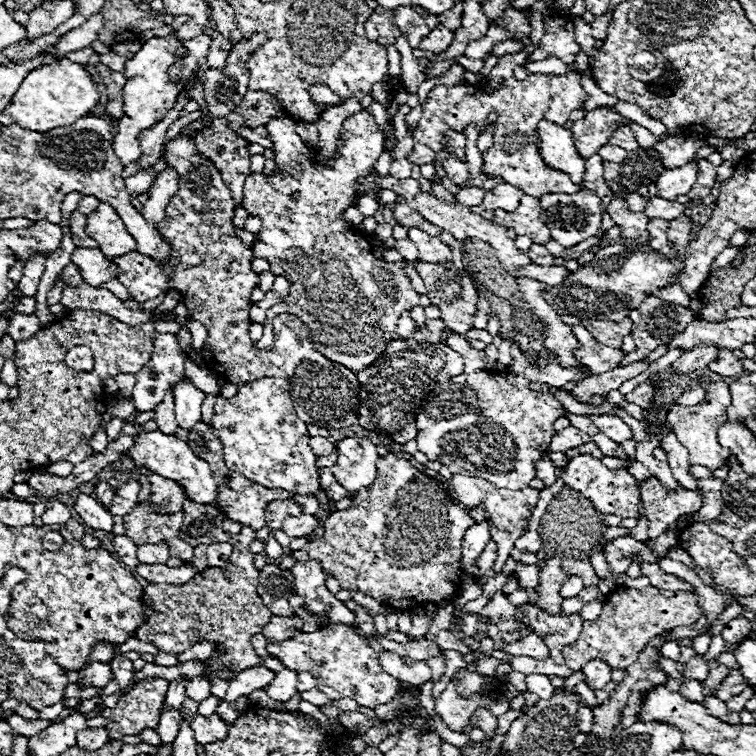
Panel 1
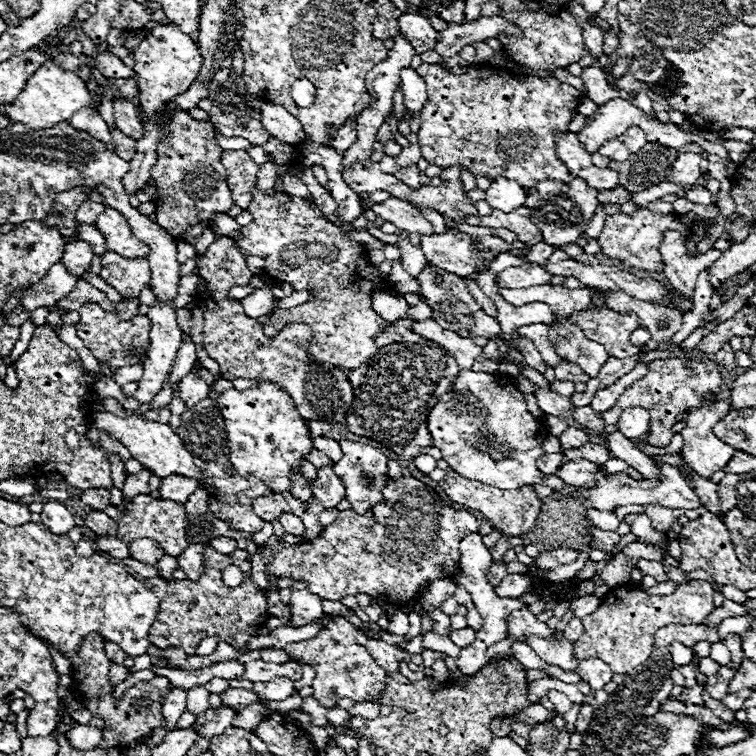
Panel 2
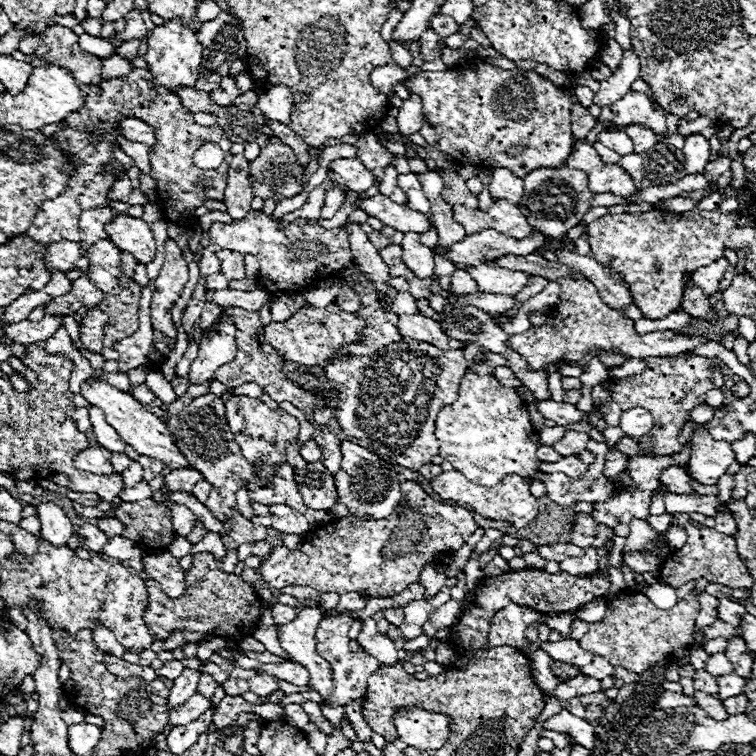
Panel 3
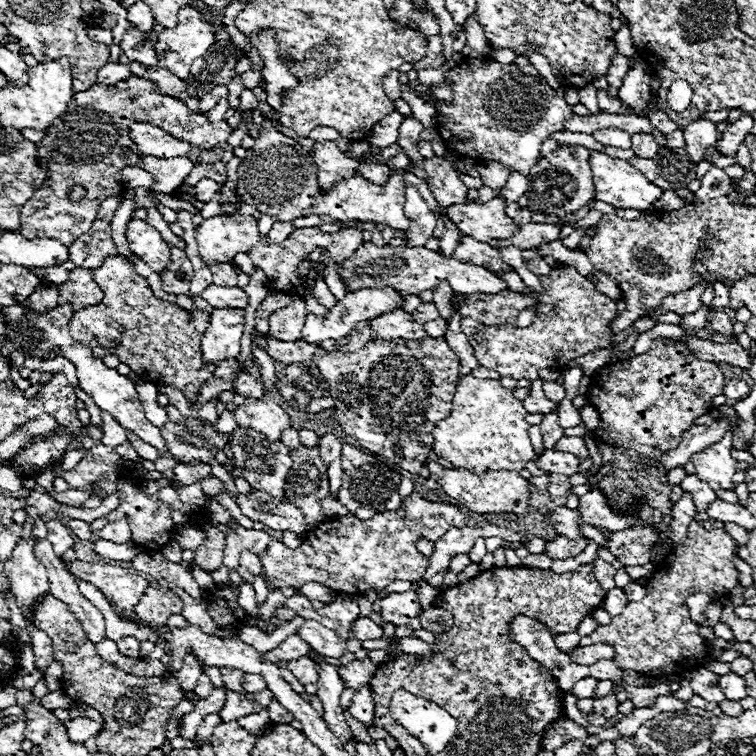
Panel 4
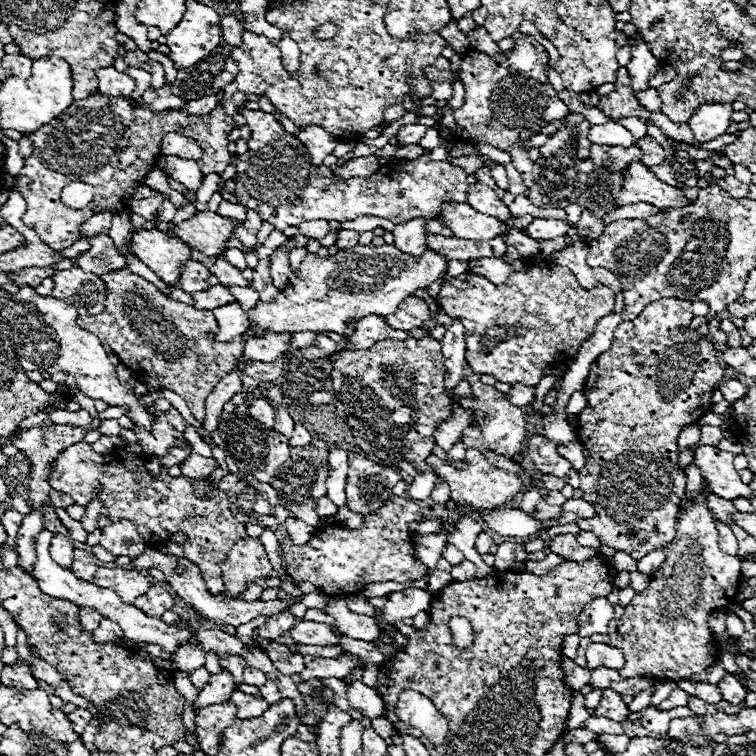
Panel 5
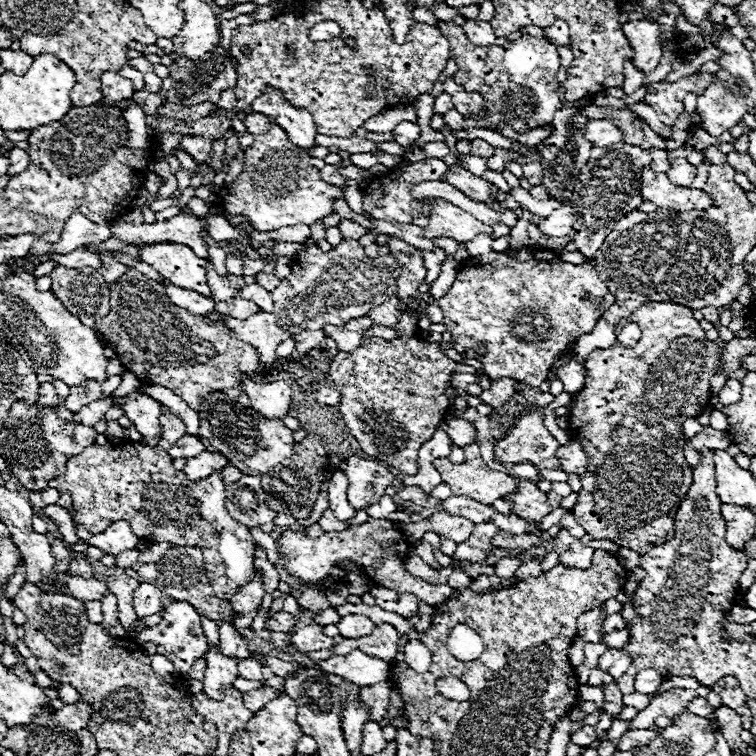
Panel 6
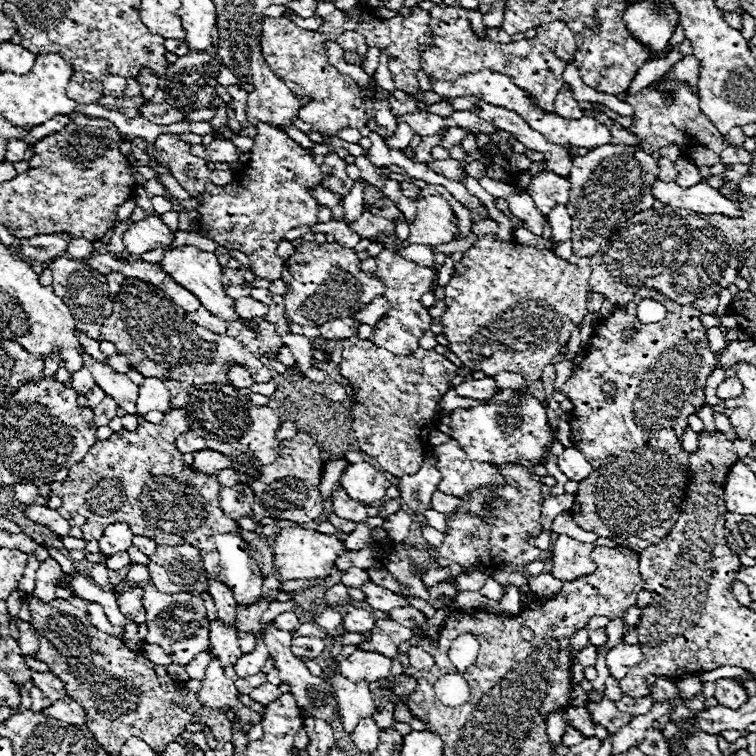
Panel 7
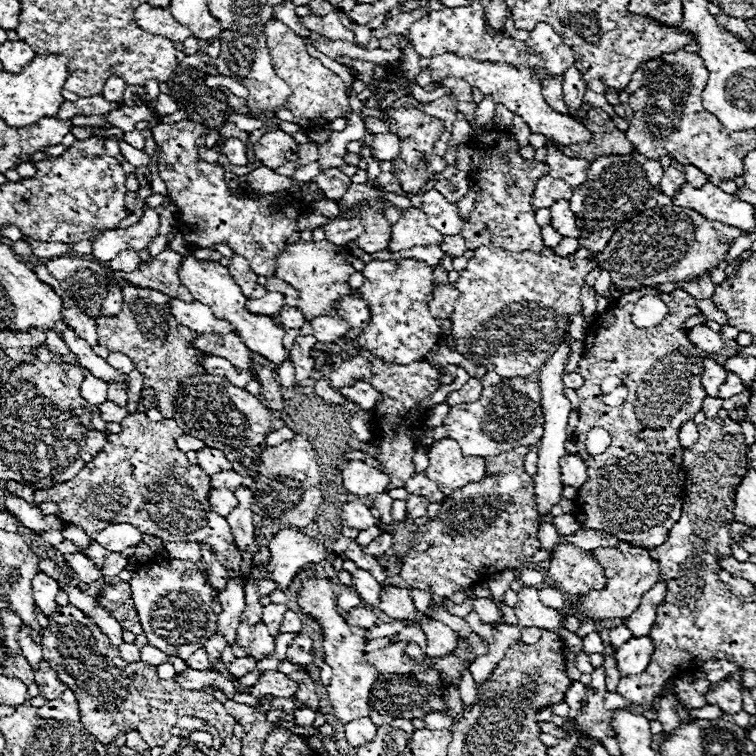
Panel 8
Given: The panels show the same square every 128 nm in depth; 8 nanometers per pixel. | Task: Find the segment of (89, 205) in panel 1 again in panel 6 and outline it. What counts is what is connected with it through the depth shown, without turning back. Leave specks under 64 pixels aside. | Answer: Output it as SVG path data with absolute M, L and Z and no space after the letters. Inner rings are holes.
M100 256L100 258L102 258L102 266L98 268L98 272L102 274L106 284L114 284L128 270L124 264L116 262L112 256Z

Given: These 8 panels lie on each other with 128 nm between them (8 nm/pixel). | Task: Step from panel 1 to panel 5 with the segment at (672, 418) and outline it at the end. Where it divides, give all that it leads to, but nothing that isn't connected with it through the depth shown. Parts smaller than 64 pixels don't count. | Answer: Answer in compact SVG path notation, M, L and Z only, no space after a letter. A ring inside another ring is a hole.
M700 446L696 450L694 464L702 470L702 476L712 484L714 494L726 500L734 498L750 498L754 490L742 482L738 470L734 468L734 456L726 450L718 450L712 446Z

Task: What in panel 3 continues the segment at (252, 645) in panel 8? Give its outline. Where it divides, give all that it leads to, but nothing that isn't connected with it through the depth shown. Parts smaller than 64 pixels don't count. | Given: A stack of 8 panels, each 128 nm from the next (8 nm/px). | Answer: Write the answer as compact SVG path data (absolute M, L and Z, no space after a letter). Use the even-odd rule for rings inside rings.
M214 394L200 396L194 402L190 402L180 414L166 420L166 424L170 426L170 434L174 434L174 444L178 446L178 450L182 450L182 454L186 454L186 458L190 462L190 468L198 470L204 476L204 480L212 484L212 492L210 492L204 505L216 520L222 522L222 536L230 538L230 540L222 540L224 548L226 550L236 550L240 544L254 544L254 542L266 540L266 536L268 536L266 528L246 520L236 510L234 492L240 486L246 486L254 478L254 468L242 458L240 452L232 454L226 446L226 444L234 442L234 436L228 428L226 416L224 416L222 398L218 398ZM204 428L208 428L206 434L204 434Z

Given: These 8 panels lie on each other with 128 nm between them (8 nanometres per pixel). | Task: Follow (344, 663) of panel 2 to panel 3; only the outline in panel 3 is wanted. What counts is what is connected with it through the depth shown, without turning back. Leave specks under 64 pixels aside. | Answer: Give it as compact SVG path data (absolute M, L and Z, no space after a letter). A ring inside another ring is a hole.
M344 614L344 616L336 616L336 618L322 618L322 622L318 624L318 630L316 630L316 652L322 658L326 658L326 662L330 662L332 676L334 676L334 686L336 686L336 690L328 698L330 706L346 706L350 700L362 698L364 692L366 692L368 676L374 670L378 670L378 666L382 666L374 656L366 654L364 650L352 652L348 648L350 624L352 624L352 618Z

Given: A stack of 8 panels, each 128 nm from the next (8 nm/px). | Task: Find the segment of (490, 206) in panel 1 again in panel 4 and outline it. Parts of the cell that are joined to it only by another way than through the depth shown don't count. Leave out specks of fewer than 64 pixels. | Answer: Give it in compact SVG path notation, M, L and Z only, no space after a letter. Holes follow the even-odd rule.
M512 172L510 178L508 178L508 182L506 182L506 186L502 188L502 192L504 192L504 196L506 196L508 202L516 202L520 196L524 196L526 188L528 188L528 180L522 174Z

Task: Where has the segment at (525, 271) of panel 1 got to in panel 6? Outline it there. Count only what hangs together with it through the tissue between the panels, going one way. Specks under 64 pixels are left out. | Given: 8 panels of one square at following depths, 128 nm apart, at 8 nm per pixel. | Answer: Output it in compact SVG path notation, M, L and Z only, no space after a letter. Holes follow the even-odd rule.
M344 240L330 252L322 252L318 246L306 246L292 256L290 274L272 292L276 304L272 314L258 312L248 320L234 320L210 312L206 318L214 324L222 324L234 332L236 338L242 338L242 342L250 342L250 346L254 346L260 354L260 360L274 366L270 356L276 354L278 330L298 334L300 330L322 330L324 324L342 326L352 318L366 316L374 306L380 306L388 296L396 294L398 274L400 266L392 256L366 258L362 246L356 240Z

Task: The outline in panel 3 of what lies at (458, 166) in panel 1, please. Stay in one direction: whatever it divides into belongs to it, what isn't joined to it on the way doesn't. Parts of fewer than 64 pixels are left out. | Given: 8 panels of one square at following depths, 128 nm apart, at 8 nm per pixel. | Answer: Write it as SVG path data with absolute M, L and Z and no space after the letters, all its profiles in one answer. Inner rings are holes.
M478 58L472 62L462 62L456 68L444 72L418 72L406 82L412 94L422 98L422 114L428 118L430 126L438 136L438 150L448 154L460 164L472 164L478 168L508 168L524 178L534 168L556 168L562 158L568 156L574 136L570 122L570 94L542 78L536 72L522 70L502 70L498 66L486 64Z

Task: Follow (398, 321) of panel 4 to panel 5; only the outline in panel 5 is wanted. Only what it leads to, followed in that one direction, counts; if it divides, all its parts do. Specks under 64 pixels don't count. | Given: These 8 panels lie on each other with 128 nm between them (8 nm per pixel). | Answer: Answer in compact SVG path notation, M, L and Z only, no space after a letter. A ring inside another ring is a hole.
M370 314L366 318L362 318L358 324L356 324L356 330L352 336L348 336L348 344L350 344L350 350L366 350L370 348L374 342L382 340L382 338L394 338L394 340L402 340L402 338L408 338L408 332L404 330L394 330L390 328L384 318L378 318L376 314Z

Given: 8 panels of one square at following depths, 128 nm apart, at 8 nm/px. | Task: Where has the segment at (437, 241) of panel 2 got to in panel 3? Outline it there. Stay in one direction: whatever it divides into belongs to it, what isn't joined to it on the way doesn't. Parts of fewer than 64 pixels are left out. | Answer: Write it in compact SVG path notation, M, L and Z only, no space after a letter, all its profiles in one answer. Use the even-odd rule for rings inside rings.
M484 230L474 236L466 236L462 242L456 242L450 250L448 256L454 262L454 266L476 266L482 264L482 256L486 258L496 258L504 254L514 254L514 256L528 256L536 252L546 242L546 234L540 230L534 230L530 236L516 240L516 238L506 238L504 234L496 230Z

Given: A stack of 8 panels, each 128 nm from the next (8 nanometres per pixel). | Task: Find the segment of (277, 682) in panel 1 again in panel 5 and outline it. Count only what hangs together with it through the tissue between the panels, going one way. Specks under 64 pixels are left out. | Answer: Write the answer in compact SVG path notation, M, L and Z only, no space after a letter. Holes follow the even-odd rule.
M252 666L244 668L244 682L252 684L252 686L262 686L266 682L266 674L262 674L260 670L254 670Z

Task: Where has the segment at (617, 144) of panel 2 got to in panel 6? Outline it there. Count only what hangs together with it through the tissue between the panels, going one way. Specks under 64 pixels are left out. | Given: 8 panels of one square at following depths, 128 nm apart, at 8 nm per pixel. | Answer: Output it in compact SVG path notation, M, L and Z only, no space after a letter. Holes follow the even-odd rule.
M590 120L584 128L584 138L596 146L596 148L606 148L610 144L616 144L622 140L622 132L606 120Z

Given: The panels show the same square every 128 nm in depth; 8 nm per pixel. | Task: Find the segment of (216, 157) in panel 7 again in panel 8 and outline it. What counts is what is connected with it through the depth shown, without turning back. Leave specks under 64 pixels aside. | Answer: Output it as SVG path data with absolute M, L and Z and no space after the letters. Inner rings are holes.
M230 138L222 144L222 152L224 156L230 160L230 164L234 166L246 166L248 164L248 156L246 156L246 146L238 140L238 138Z

